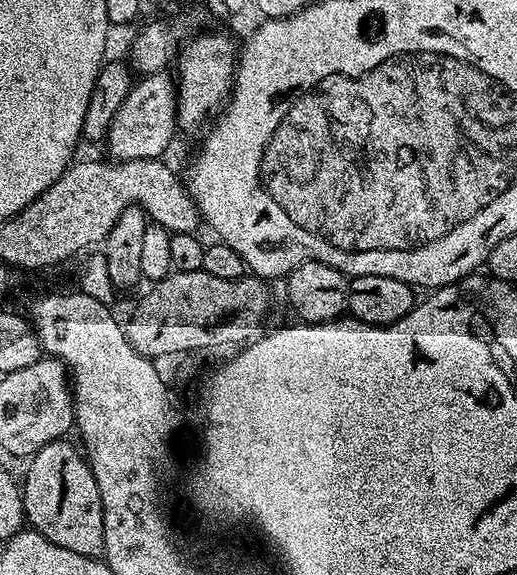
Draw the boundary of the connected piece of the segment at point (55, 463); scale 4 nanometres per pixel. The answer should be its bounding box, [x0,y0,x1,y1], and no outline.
[20,438,104,558]

